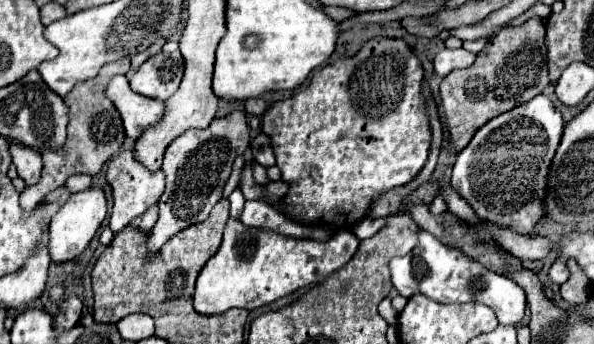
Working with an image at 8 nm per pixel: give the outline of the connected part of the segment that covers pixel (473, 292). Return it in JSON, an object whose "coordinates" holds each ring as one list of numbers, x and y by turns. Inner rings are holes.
{"coordinates":[[421,231,419,245,405,257,393,259,389,263,391,283,403,297,425,295,437,303,469,303,477,301,491,307,503,325,517,325,525,313,525,291,505,275,489,271,479,261,463,255,459,247,449,247,441,243,427,231]]}

